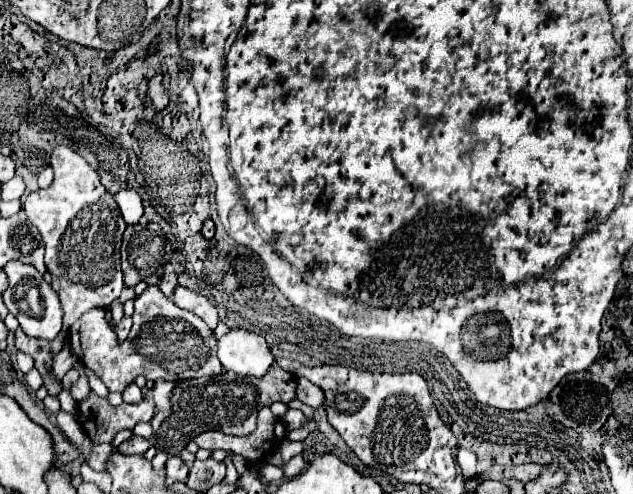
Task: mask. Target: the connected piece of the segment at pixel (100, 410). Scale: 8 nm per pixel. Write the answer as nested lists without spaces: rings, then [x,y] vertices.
[[[91,392],[85,400],[77,402],[77,422],[93,444],[111,444],[119,430],[135,426],[137,420],[149,422],[153,414],[155,402],[151,402],[151,398],[145,398],[139,404],[123,402],[121,406],[113,408],[107,398],[99,398],[95,392]]]

